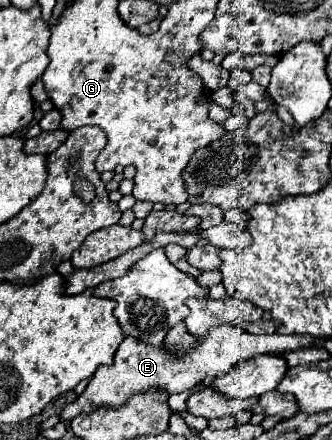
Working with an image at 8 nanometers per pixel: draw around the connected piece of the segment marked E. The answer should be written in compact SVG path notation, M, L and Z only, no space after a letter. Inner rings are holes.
M235 325L213 327L205 339L197 339L195 351L189 355L183 355L183 357L169 357L163 347L149 347L149 345L139 343L135 339L123 339L123 343L119 345L119 349L115 353L113 365L99 367L95 371L95 375L91 377L87 389L73 403L65 405L65 409L61 411L59 417L73 419L75 415L91 413L99 407L119 409L129 401L131 395L141 393L141 391L151 391L151 389L161 389L167 395L181 393L201 381L205 381L209 385L217 375L225 375L233 365L237 365L239 361L251 359L253 355L261 355L261 353L281 355L287 351L297 351L297 349L305 349L311 345L313 345L313 341L307 335L279 335L279 333L251 335Z

